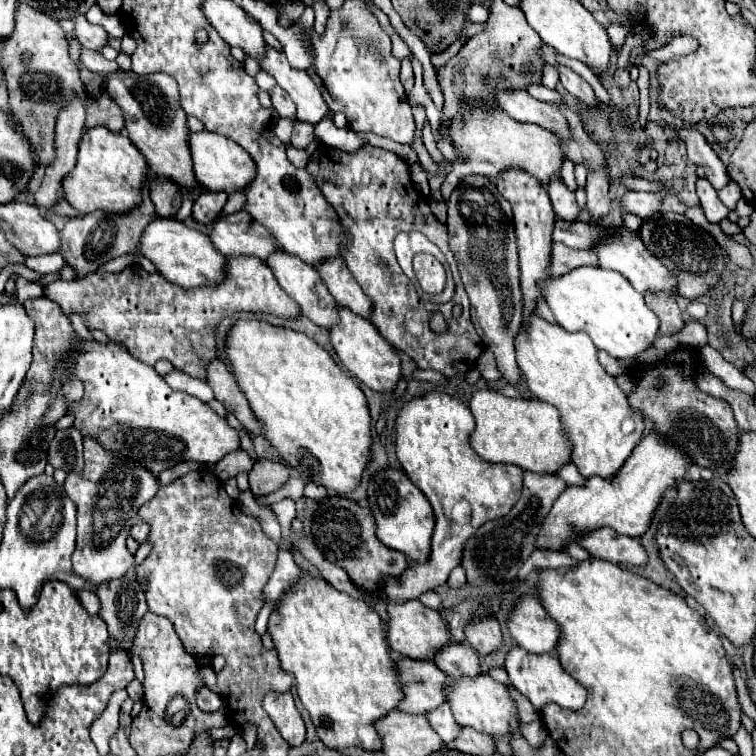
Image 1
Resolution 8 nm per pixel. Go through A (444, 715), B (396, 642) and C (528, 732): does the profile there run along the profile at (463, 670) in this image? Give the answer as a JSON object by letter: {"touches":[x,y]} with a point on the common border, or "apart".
{"A":"apart","B":{"touches":[440,649]},"C":"apart"}

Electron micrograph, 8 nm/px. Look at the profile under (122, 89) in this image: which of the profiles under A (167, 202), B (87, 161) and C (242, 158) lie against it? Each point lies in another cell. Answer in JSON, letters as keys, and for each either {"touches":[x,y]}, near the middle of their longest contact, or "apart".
{"A":{"touches":[169,180]},"B":{"touches":[139,150]},"C":{"touches":[192,161]}}

